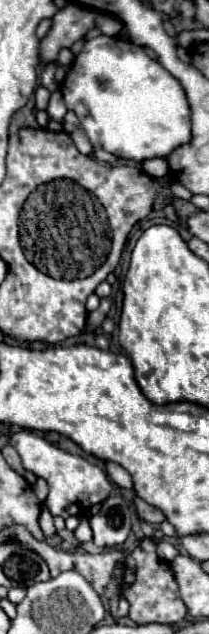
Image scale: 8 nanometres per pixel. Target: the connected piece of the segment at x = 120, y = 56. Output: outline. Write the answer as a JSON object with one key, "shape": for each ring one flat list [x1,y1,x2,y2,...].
{"shape":[[98,35,88,39,80,55,72,61,60,91,66,107,76,113,90,143,116,157,132,159,136,163,148,161,150,157,166,159,174,149,178,149,178,145,186,145,186,141,190,141,190,105,180,81,166,73,156,59,148,57,142,47,134,45,126,37]]}

